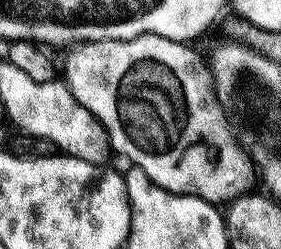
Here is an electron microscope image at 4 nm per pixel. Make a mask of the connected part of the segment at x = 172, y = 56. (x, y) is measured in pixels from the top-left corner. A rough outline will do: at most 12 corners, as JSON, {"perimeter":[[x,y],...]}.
{"perimeter":[[189,43],[79,44],[64,82],[111,149],[222,206],[256,164]]}

